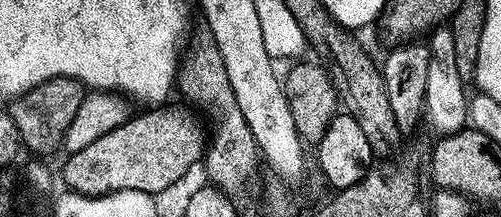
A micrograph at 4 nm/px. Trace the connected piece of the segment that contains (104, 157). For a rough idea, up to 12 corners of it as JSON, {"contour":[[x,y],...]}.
{"contour":[[190,108],[143,111],[70,154],[68,190],[160,195],[205,157]]}

